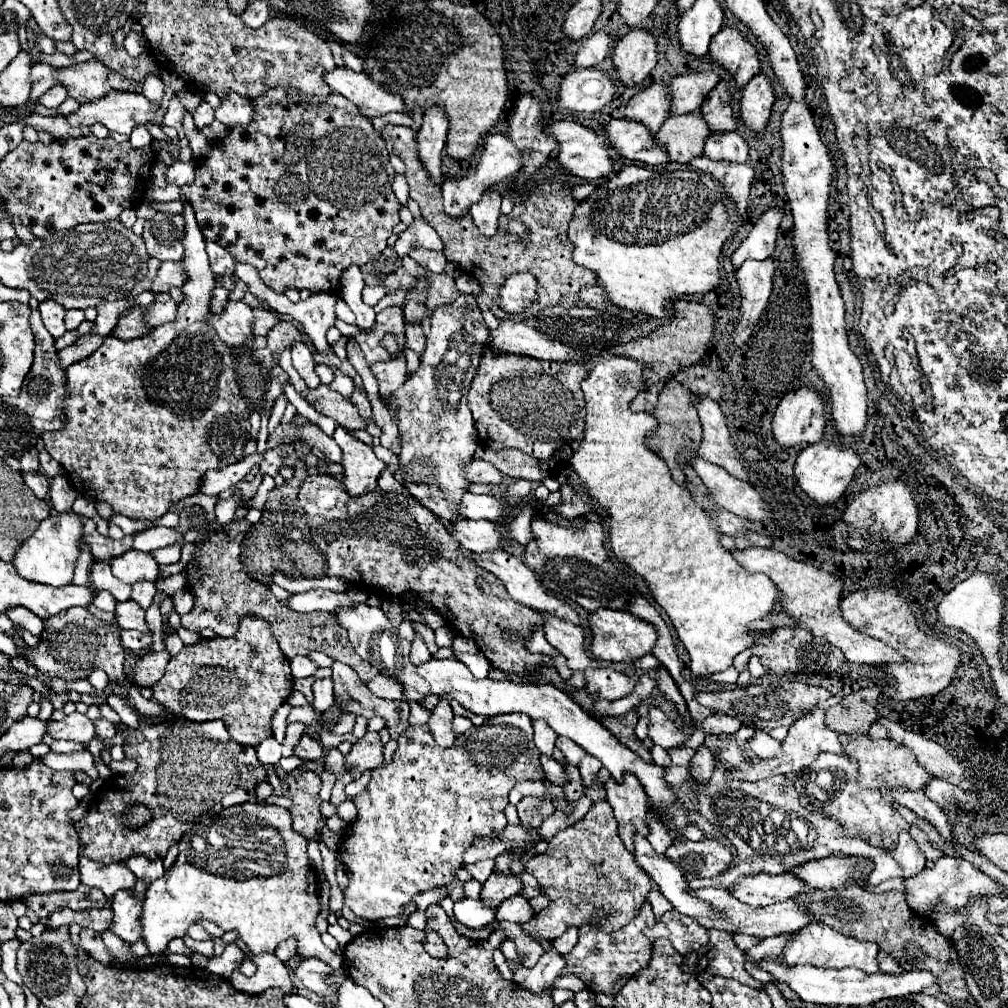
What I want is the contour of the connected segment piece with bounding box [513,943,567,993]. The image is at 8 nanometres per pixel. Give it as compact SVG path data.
M551 943L549 951L545 951L545 955L541 955L539 963L533 969L520 966L513 971L513 981L527 985L529 989L533 989L533 993L541 993L553 985L553 979L563 971L565 965L567 963L565 963L563 955Z

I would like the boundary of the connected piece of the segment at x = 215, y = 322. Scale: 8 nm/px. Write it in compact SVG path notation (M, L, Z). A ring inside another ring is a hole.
M229 301L227 313L211 315L211 325L231 347L243 347L253 337L253 321L253 309L245 301Z

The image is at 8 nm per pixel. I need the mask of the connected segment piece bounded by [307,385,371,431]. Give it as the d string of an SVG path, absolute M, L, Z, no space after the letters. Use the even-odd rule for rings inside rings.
M319 385L317 389L309 391L307 401L319 413L323 413L327 417L333 417L339 425L347 427L349 431L355 431L355 429L367 431L367 425L371 423L371 419L365 419L365 417L359 415L357 405L349 397L333 391L329 385Z

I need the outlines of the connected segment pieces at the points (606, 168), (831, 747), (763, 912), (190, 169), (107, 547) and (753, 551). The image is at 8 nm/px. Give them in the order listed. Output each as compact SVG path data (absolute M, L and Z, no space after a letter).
M555 121L547 125L547 131L557 137L559 141L559 163L563 169L567 169L573 175L579 175L583 179L595 179L595 177L607 177L613 173L613 163L609 157L609 143L607 137L595 129L589 129L577 121Z
M821 707L811 711L805 719L801 719L801 721L797 721L797 723L793 723L789 727L789 733L787 733L787 737L783 741L783 749L775 759L761 759L757 763L749 763L749 761L745 761L741 757L741 749L737 747L737 743L719 743L719 745L721 745L721 755L719 755L721 763L725 763L731 769L733 777L745 779L745 781L759 781L759 779L767 779L767 777L773 777L773 775L785 775L785 773L791 773L791 771L803 771L821 753L843 755L843 745L839 741L839 733L825 725L825 709L821 709Z
M699 889L695 891L697 897L703 897L703 901L711 901L711 905L719 905L719 909L727 909L729 913L729 921L723 923L725 931L739 931L739 933L749 933L749 935L757 935L757 937L775 937L775 935L785 935L785 933L797 933L799 929L803 929L805 925L809 925L813 921L813 915L809 911L811 899L807 895L797 895L795 899L787 899L769 907L751 907L747 903L741 903L739 899L731 897L729 891L725 889Z
M175 161L169 169L167 169L167 183L175 183L179 187L187 185L193 181L195 177L195 171L197 171L197 163L195 161Z
M95 531L91 535L83 535L81 537L81 547L89 545L97 561L101 561L101 559L113 559L113 557L119 557L121 553L127 553L129 549L133 549L135 535L137 533L131 533L131 535L126 535L121 540L114 540L108 536L102 536Z
M749 547L745 551L735 549L733 557L751 573L765 573L781 591L781 599L785 603L787 613L801 625L807 625L815 637L829 641L831 645L839 647L845 653L845 659L851 663L865 663L865 665L887 665L887 663L907 663L905 655L895 651L891 645L885 645L881 639L869 637L859 629L851 627L841 613L843 601L843 579L835 573L829 573L821 567L795 561L785 553L775 549L761 549Z

